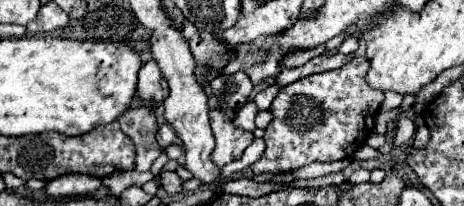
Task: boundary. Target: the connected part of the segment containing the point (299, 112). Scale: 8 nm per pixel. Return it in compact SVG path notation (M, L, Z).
M356 56L344 68L322 72L322 74L312 74L308 78L302 78L302 80L292 82L286 88L282 88L272 102L274 120L264 130L266 152L258 162L254 162L250 166L252 172L254 174L294 172L312 162L334 162L334 160L350 158L358 148L362 148L366 144L366 138L374 132L374 120L376 120L376 114L380 112L380 104L384 100L384 92L372 88L366 82L368 68L370 68L368 58Z

